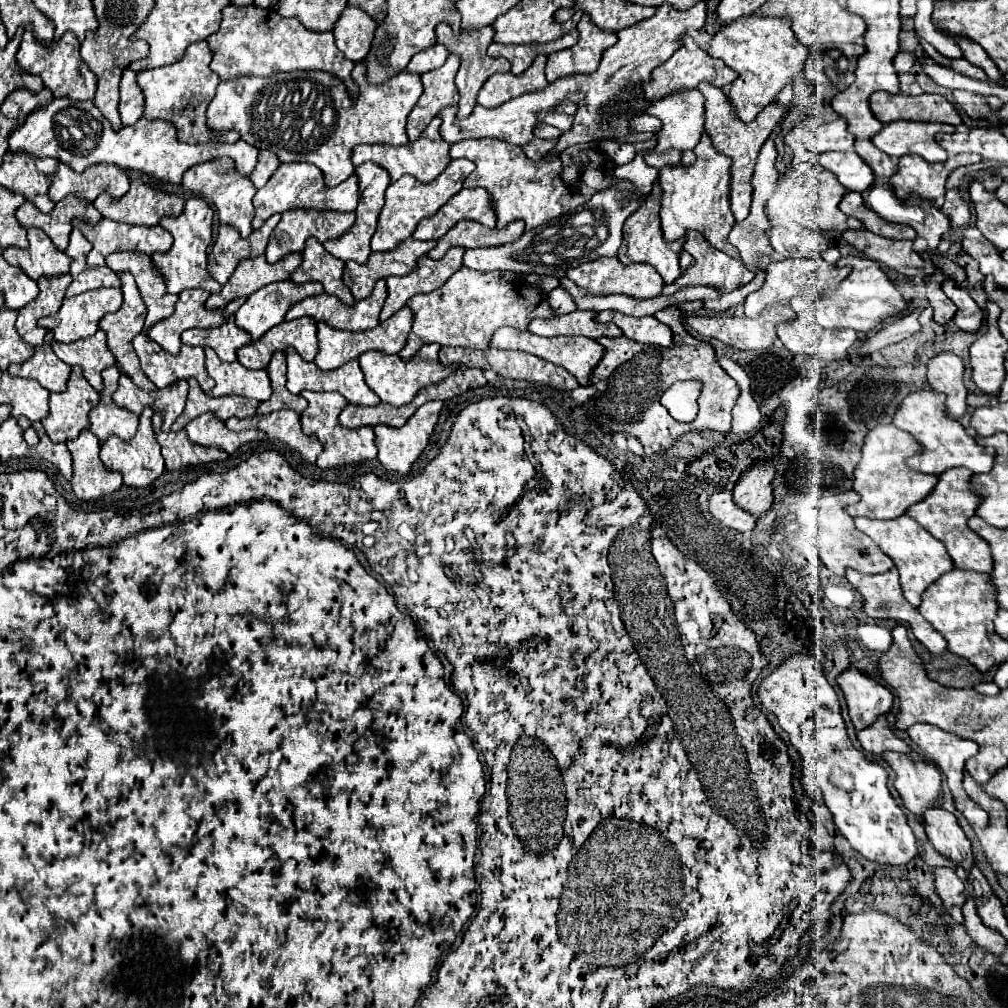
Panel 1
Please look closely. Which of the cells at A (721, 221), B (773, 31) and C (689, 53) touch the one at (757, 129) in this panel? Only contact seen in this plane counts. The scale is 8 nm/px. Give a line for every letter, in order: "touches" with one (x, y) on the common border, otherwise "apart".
A: touches (729, 171)
B: touches (757, 114)
C: touches (710, 84)

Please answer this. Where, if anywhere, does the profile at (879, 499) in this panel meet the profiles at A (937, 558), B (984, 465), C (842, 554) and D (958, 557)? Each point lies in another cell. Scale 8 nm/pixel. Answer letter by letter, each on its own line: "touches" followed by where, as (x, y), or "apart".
A: touches (878, 518)
B: touches (913, 454)
C: touches (847, 512)
D: touches (925, 496)

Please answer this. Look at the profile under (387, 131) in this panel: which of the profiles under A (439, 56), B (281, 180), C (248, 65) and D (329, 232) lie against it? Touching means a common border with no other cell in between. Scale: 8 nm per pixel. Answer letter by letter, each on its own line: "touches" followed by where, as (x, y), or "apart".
A: touches (412, 73)
B: touches (320, 170)
C: touches (296, 71)
D: apart

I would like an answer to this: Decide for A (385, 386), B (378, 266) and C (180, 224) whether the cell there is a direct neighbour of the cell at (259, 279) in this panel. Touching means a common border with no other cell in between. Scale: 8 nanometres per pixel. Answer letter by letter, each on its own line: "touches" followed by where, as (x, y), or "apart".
A: apart
B: apart
C: touches (217, 292)

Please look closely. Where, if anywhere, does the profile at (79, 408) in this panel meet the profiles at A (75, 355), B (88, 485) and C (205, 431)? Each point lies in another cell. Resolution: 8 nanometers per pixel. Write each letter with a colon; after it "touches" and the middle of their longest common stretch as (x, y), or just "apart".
A: touches (85, 378)
B: touches (77, 436)
C: apart

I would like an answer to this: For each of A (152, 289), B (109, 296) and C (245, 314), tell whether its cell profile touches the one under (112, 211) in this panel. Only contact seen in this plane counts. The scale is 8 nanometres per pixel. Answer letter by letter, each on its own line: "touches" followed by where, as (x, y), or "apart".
A: apart
B: apart
C: apart

